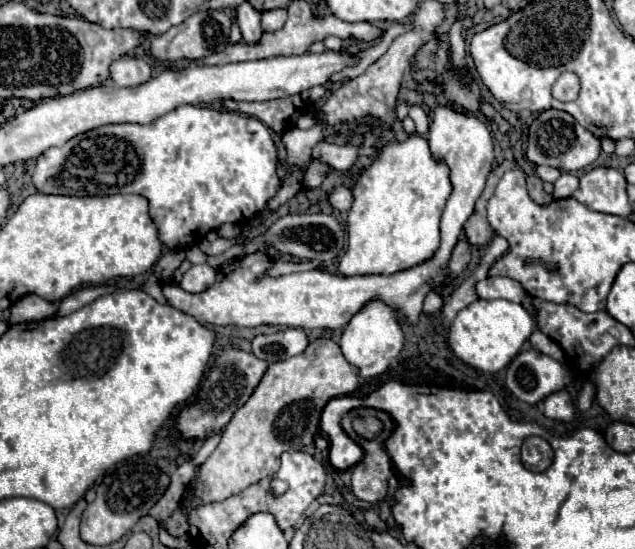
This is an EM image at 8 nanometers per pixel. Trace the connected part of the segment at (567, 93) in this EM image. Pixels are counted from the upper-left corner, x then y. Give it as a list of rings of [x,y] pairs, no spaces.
[[[564,72],[554,88],[552,88],[552,96],[556,100],[576,100],[576,94],[580,90],[580,84],[578,84],[578,76],[574,76],[572,72]]]

